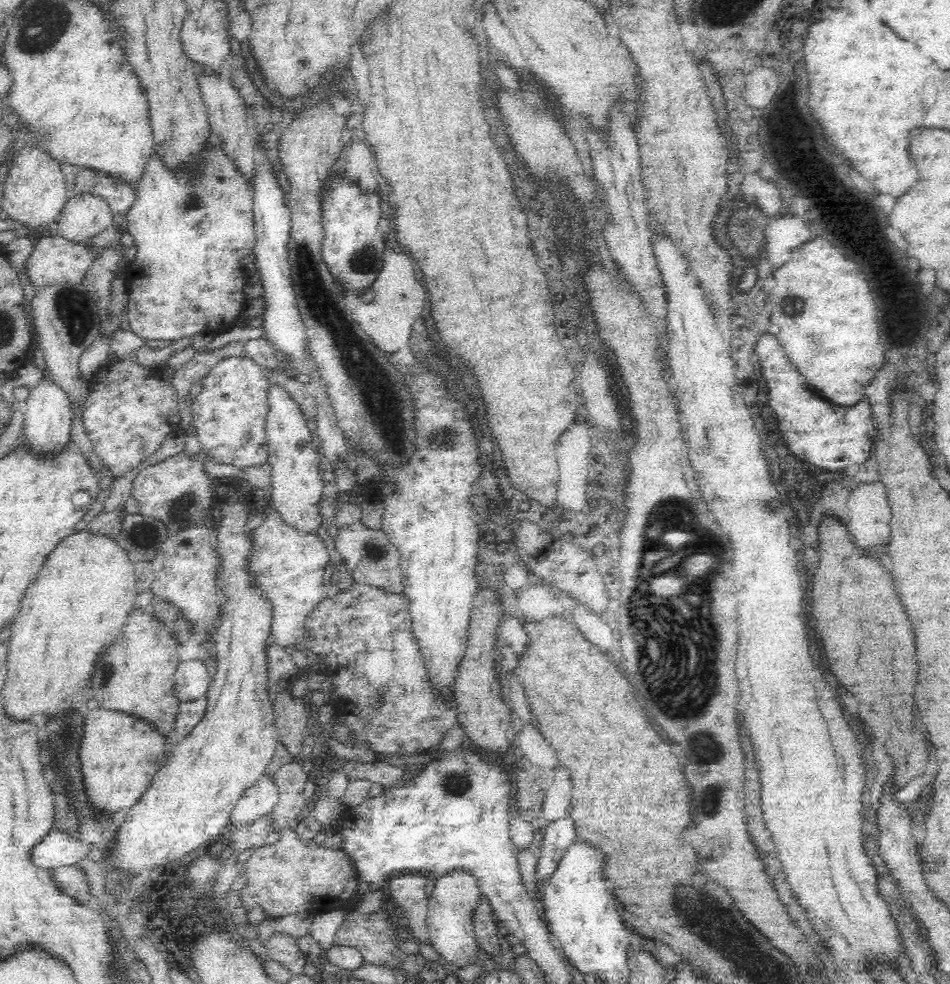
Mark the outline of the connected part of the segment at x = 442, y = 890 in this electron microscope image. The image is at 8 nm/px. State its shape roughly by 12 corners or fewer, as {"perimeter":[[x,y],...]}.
{"perimeter":[[454,869],[434,880],[428,943],[466,966],[477,947],[478,879]]}

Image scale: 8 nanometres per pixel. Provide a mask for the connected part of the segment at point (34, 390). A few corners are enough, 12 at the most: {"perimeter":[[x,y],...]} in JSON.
{"perimeter":[[53,378],[29,389],[23,437],[40,453],[70,438],[68,393]]}

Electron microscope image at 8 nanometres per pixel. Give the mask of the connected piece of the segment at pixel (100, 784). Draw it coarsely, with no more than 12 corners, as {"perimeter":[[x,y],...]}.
{"perimeter":[[88,708],[80,753],[94,807],[134,806],[167,761],[148,720]]}

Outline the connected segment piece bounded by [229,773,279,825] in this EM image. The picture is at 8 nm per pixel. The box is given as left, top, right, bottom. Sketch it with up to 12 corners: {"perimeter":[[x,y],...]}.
{"perimeter":[[264,773],[238,800],[234,824],[269,816],[278,799],[273,777]]}

